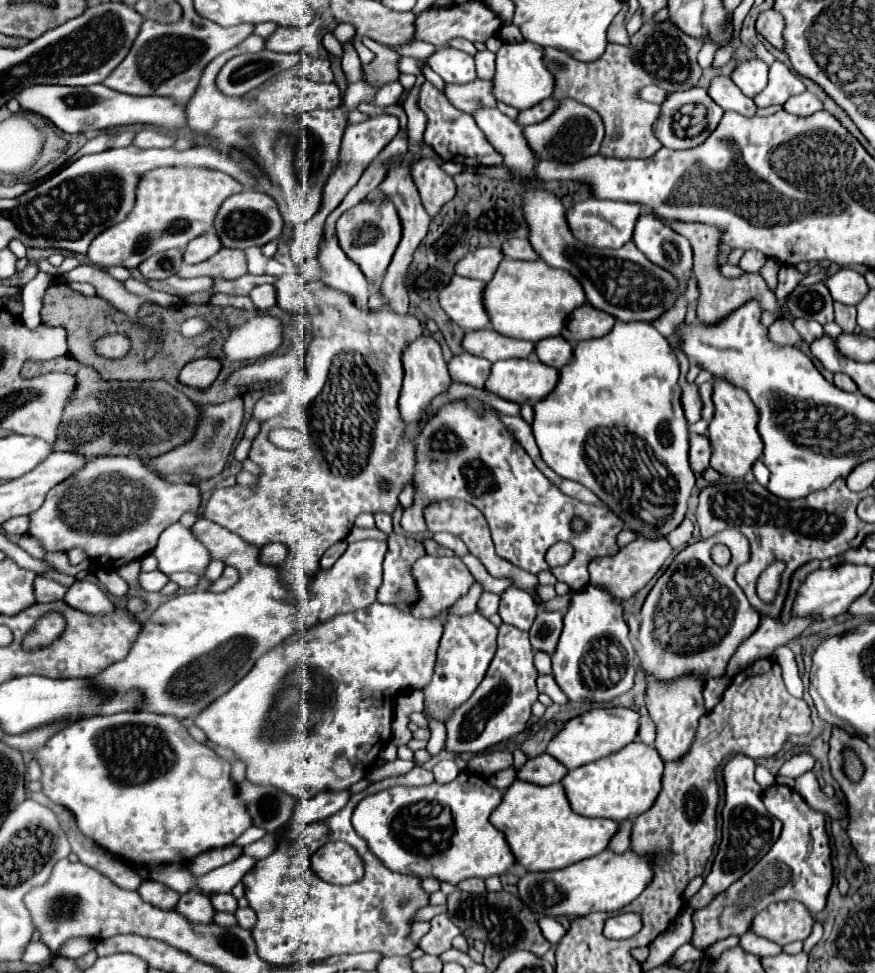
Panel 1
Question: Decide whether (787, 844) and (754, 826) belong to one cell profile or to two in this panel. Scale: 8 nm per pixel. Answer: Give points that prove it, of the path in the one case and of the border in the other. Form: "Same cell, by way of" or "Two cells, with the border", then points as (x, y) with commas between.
Two cells, with the border (760, 861), (779, 839), (783, 829), (781, 820), (775, 818), (767, 810), (763, 800)

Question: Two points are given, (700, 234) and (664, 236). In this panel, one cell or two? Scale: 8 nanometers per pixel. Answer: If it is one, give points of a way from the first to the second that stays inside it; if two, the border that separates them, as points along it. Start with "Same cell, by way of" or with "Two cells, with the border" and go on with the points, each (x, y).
Two cells, with the border (667, 223), (675, 232), (684, 236), (691, 243), (694, 264), (691, 273)

